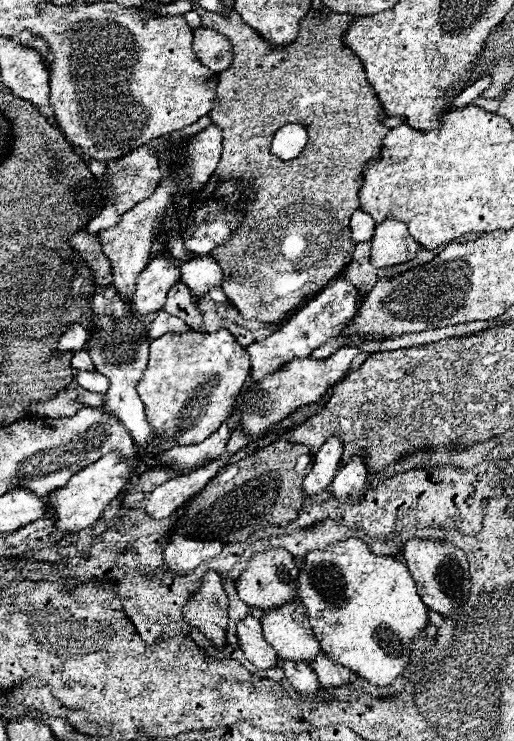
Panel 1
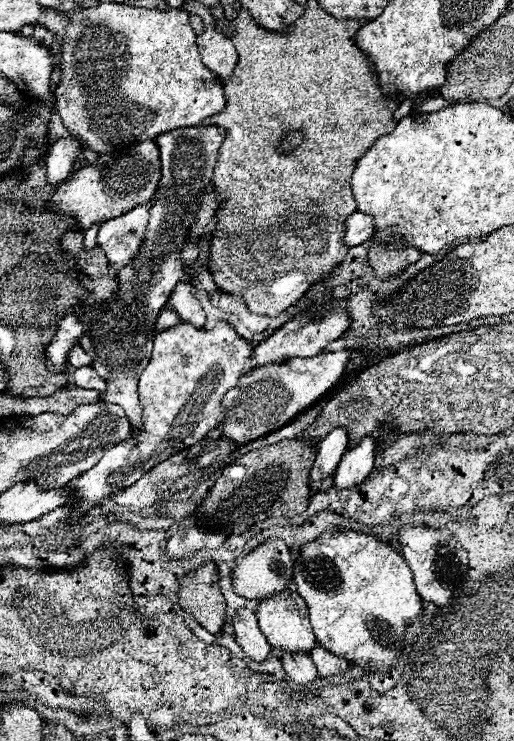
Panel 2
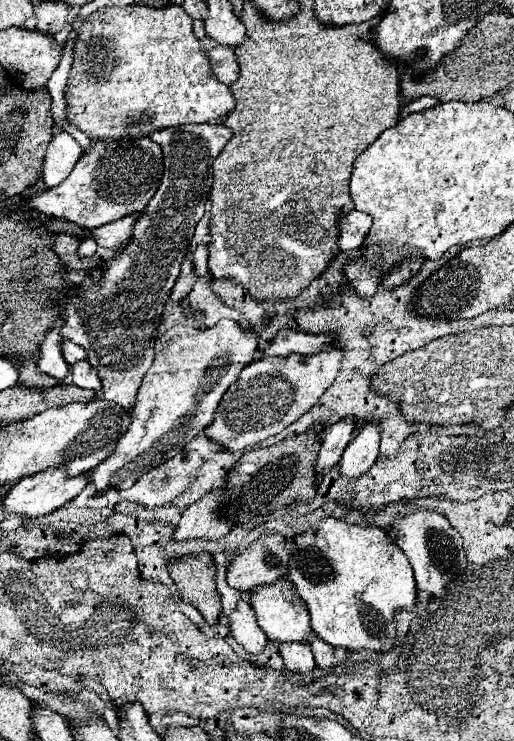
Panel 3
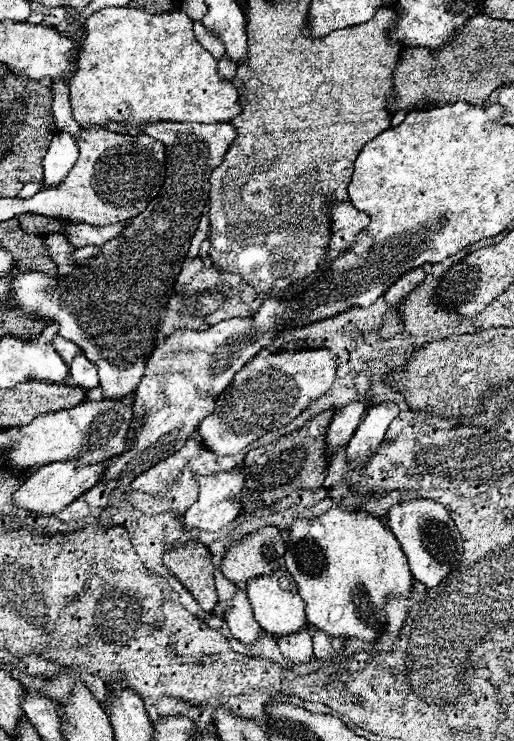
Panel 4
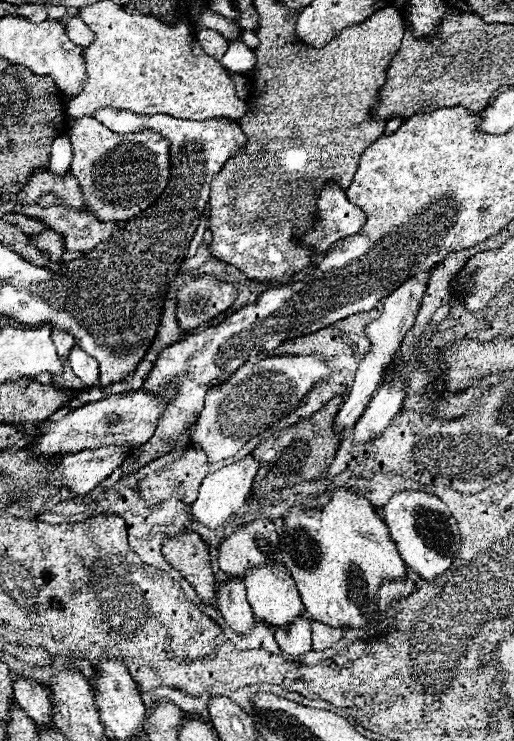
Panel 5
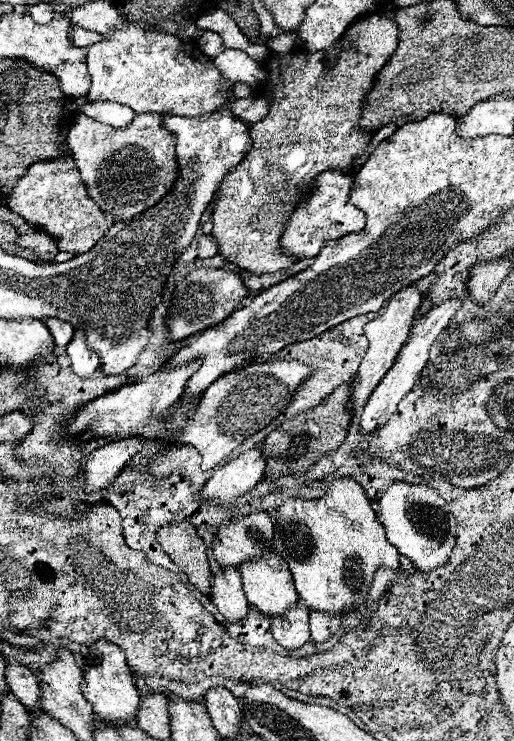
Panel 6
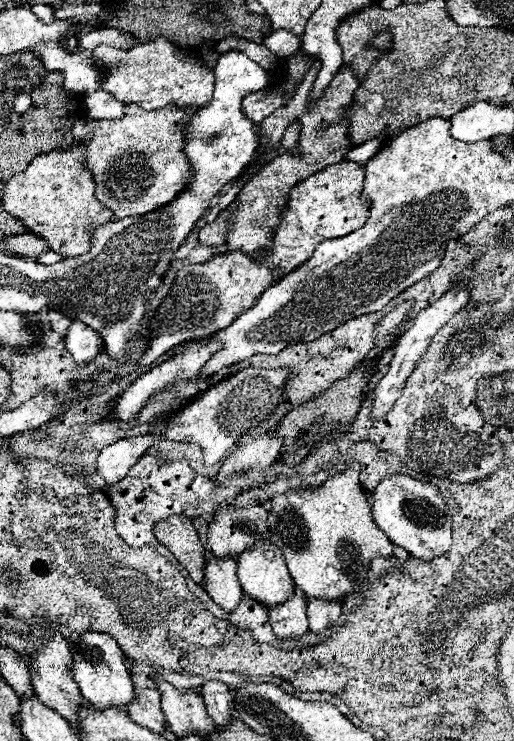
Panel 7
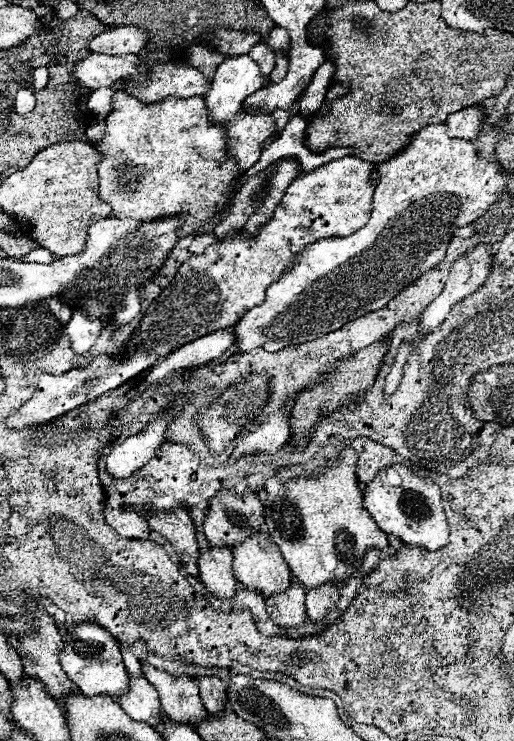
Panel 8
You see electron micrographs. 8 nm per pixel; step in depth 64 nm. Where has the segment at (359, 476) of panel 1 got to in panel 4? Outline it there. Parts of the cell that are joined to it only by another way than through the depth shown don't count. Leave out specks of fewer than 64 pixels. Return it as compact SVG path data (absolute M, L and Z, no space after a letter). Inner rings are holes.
M390 400L374 404L366 410L360 426L356 428L354 436L346 446L346 456L354 468L362 466L364 458L370 456L376 444L384 440L384 434L396 416L398 416L398 406Z

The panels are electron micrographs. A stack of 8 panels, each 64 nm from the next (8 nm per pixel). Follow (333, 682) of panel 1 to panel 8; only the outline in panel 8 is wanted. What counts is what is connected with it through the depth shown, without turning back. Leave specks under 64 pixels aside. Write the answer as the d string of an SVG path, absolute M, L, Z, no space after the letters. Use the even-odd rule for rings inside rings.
M322 584L306 592L306 614L314 622L322 622L328 610L338 602L338 588L334 584Z

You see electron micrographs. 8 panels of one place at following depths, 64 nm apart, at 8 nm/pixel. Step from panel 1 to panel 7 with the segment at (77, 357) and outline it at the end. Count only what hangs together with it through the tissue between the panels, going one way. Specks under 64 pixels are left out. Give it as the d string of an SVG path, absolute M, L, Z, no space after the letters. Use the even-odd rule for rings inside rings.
M48 310L48 316L50 316L50 322L52 322L52 330L60 334L60 338L64 338L68 334L68 326L72 324L70 316L58 312L58 310Z

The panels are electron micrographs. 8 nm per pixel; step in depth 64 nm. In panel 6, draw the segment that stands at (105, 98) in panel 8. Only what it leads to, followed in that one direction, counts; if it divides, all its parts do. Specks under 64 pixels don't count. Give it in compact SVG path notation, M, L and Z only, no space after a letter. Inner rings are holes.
M98 100L98 102L90 102L84 106L84 114L98 120L98 122L104 122L104 124L114 124L114 126L124 126L124 124L130 124L132 122L132 116L134 112L122 104L114 104L114 102L104 102L104 100Z

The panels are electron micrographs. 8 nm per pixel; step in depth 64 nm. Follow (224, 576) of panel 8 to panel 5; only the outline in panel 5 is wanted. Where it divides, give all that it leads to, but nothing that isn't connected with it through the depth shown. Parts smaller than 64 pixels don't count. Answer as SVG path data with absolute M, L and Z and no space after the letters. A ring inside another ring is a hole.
M230 576L224 584L218 586L216 590L216 604L228 626L244 634L252 628L254 624L254 614L252 608L246 600L246 590L244 590L244 580L238 576Z

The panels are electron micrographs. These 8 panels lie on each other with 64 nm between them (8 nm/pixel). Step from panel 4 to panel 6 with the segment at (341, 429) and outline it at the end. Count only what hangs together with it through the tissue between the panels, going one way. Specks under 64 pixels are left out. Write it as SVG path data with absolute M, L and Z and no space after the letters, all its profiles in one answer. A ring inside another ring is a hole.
M408 286L388 300L386 312L380 318L374 318L372 322L366 324L364 330L366 330L366 336L370 340L370 348L364 354L364 360L358 368L358 376L356 376L356 384L354 384L354 396L350 400L350 406L354 410L354 420L362 414L362 410L364 410L368 398L370 398L370 392L376 388L376 384L382 380L382 376L388 372L388 368L396 360L404 340L408 338L410 326L414 324L416 316L420 316L420 306L422 306L422 294L418 290L414 290L412 286Z

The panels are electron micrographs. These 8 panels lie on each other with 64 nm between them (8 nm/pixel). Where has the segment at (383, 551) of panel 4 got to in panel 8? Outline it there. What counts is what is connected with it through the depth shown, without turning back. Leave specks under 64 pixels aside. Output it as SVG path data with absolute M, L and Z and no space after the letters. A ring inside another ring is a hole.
M342 446L338 456L324 464L324 472L318 476L298 476L292 480L280 480L270 476L262 486L262 504L264 504L264 524L268 534L272 534L274 542L284 554L292 574L306 588L314 588L318 584L334 582L340 584L352 574L356 574L366 550L376 546L384 550L388 546L386 534L378 528L372 516L362 508L362 492L356 478L356 454L352 448Z

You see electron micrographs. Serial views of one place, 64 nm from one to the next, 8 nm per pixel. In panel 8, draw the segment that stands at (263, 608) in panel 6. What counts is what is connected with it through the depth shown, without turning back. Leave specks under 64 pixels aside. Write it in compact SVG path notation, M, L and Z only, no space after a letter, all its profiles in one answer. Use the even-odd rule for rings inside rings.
M254 532L246 540L234 544L232 546L232 554L234 554L234 562L232 562L234 574L244 586L258 588L264 596L272 596L276 592L284 592L284 588L290 586L290 568L284 562L282 552L278 550L278 546L274 544L270 534Z

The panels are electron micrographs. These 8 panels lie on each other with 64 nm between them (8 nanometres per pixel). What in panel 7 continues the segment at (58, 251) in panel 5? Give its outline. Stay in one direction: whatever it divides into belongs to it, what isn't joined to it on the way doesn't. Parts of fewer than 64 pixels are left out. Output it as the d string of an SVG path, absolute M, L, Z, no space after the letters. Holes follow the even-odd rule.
M20 234L20 236L4 236L4 244L6 244L6 250L8 254L12 256L30 256L30 258L36 258L44 252L48 252L48 244L38 238L38 236L32 236L32 234Z

